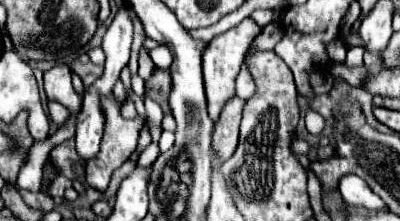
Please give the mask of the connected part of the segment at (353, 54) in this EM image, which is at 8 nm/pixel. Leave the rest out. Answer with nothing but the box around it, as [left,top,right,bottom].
[345,46,364,68]

